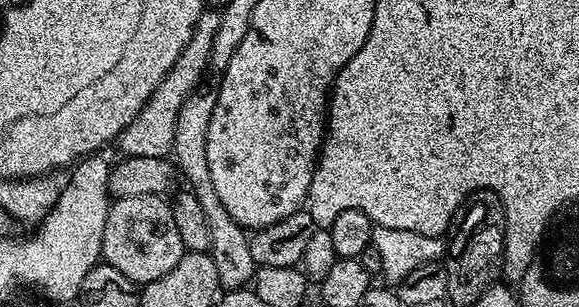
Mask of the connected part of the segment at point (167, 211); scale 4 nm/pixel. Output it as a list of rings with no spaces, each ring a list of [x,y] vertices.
[[[127,195],[116,199],[108,209],[100,250],[103,262],[118,269],[118,273],[126,273],[137,285],[170,273],[186,254],[169,200],[158,195]]]

